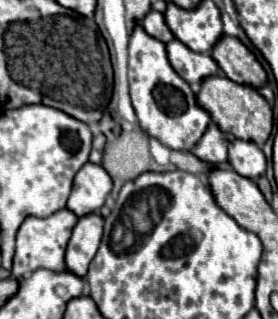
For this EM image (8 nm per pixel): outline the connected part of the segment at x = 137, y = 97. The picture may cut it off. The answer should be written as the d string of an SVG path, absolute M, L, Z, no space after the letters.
M135 23L129 37L129 87L131 103L137 111L141 129L159 139L165 147L177 151L191 151L211 123L209 113L197 103L189 83L171 67L165 43L151 37L141 23Z

